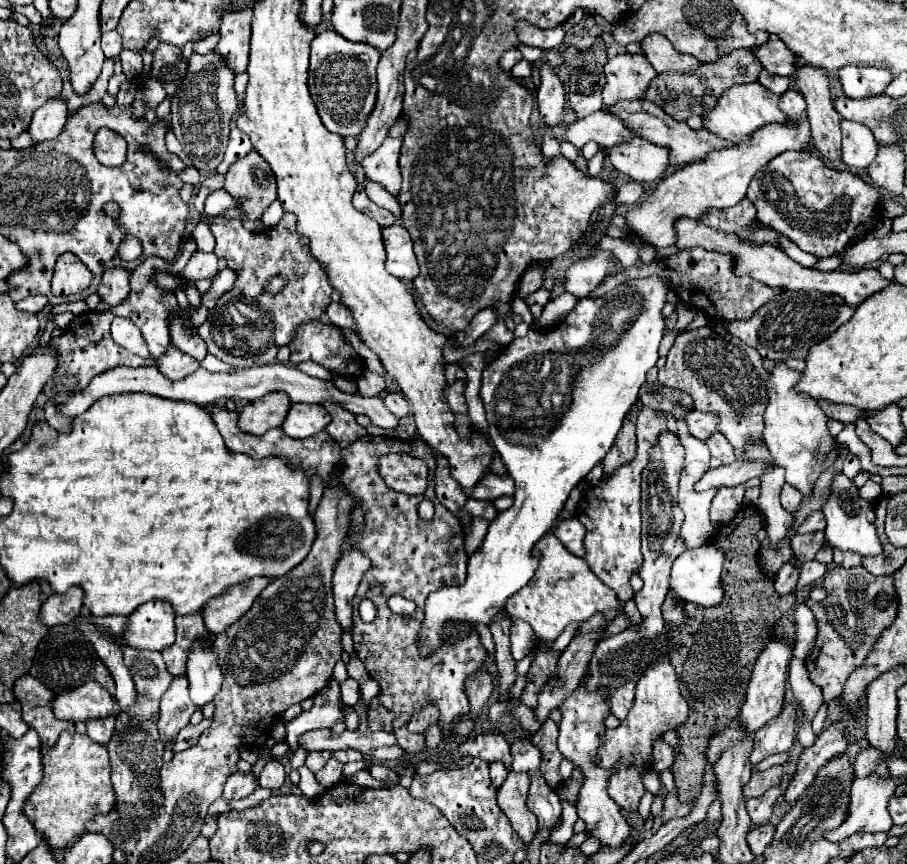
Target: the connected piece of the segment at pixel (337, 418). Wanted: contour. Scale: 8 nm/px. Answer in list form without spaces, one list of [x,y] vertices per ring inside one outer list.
[[[325,403],[325,409],[331,413],[331,423],[327,425],[327,433],[339,443],[339,445],[351,445],[359,437],[367,435],[367,429],[355,421],[355,415],[345,411],[337,403]]]

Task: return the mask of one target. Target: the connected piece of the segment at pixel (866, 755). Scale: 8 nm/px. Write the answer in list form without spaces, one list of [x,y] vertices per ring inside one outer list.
[[[863,749],[859,755],[857,755],[857,761],[855,761],[855,777],[857,779],[863,779],[863,777],[869,777],[869,775],[879,775],[879,777],[889,777],[889,769],[881,757],[881,751],[877,749]]]

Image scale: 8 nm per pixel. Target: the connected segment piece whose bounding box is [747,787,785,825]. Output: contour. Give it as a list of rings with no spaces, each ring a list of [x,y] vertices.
[[[773,787],[765,793],[765,797],[759,799],[747,799],[747,811],[753,819],[755,825],[763,825],[769,821],[771,813],[773,813],[773,805],[777,801],[777,797],[785,791],[785,787]]]

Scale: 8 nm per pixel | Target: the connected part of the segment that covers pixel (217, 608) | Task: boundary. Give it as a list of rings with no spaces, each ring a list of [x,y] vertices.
[[[253,577],[243,583],[231,585],[225,593],[213,597],[213,601],[207,601],[201,609],[201,617],[205,617],[205,627],[209,629],[209,633],[217,635],[239,621],[267,585],[267,577]]]

